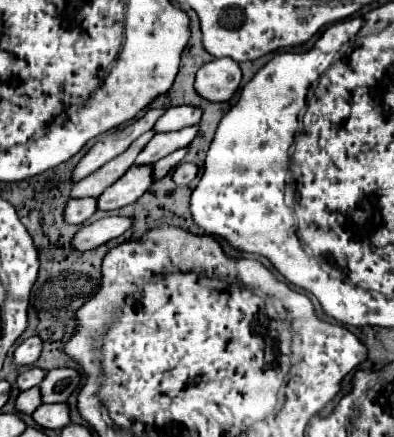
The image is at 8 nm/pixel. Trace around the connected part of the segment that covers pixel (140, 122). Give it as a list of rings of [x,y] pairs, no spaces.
[[[151,109],[141,119],[137,119],[135,123],[129,123],[129,125],[117,129],[117,131],[99,135],[97,141],[93,143],[93,147],[75,165],[71,181],[77,183],[77,181],[85,179],[87,175],[91,175],[93,171],[97,171],[107,161],[111,161],[113,157],[121,155],[139,135],[143,135],[145,131],[149,131],[153,127],[155,119],[159,119],[161,113],[163,113],[163,109]]]

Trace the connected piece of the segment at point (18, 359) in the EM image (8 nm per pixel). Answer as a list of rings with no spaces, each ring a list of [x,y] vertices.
[[[29,337],[13,351],[13,363],[19,365],[19,367],[33,365],[39,357],[39,351],[41,351],[41,339],[39,337]]]

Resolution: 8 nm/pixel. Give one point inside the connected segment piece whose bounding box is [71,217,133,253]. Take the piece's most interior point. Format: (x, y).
(95, 234)

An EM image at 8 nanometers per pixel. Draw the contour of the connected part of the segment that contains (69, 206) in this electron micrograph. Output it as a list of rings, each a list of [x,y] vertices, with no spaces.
[[[69,199],[65,203],[63,219],[69,225],[81,225],[95,213],[95,199]]]

